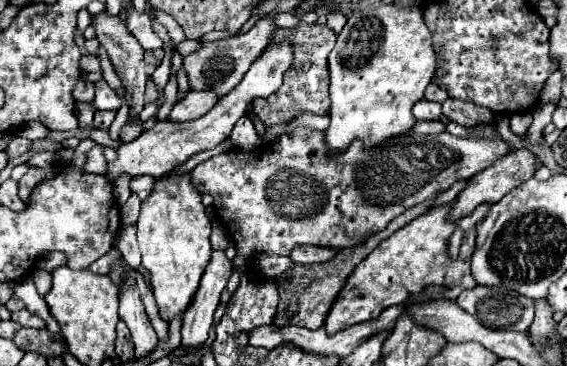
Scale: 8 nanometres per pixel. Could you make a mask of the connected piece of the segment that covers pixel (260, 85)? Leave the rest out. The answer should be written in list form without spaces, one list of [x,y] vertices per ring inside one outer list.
[[[291,44],[267,46],[265,52],[251,64],[251,68],[243,76],[243,80],[227,96],[219,98],[217,104],[203,118],[193,120],[193,122],[183,122],[183,124],[175,124],[175,122],[169,122],[169,120],[157,122],[151,130],[143,132],[143,136],[139,136],[137,140],[129,142],[129,144],[121,144],[117,148],[117,158],[107,164],[105,176],[111,182],[115,182],[121,174],[127,174],[131,178],[143,176],[143,174],[149,174],[153,178],[161,178],[161,176],[169,174],[173,168],[177,168],[179,164],[183,164],[193,154],[197,154],[201,150],[209,150],[209,148],[221,144],[223,140],[229,138],[235,122],[241,116],[245,116],[247,106],[255,98],[267,98],[273,92],[277,92],[277,88],[283,82],[283,74],[291,66],[291,60],[293,60]]]

